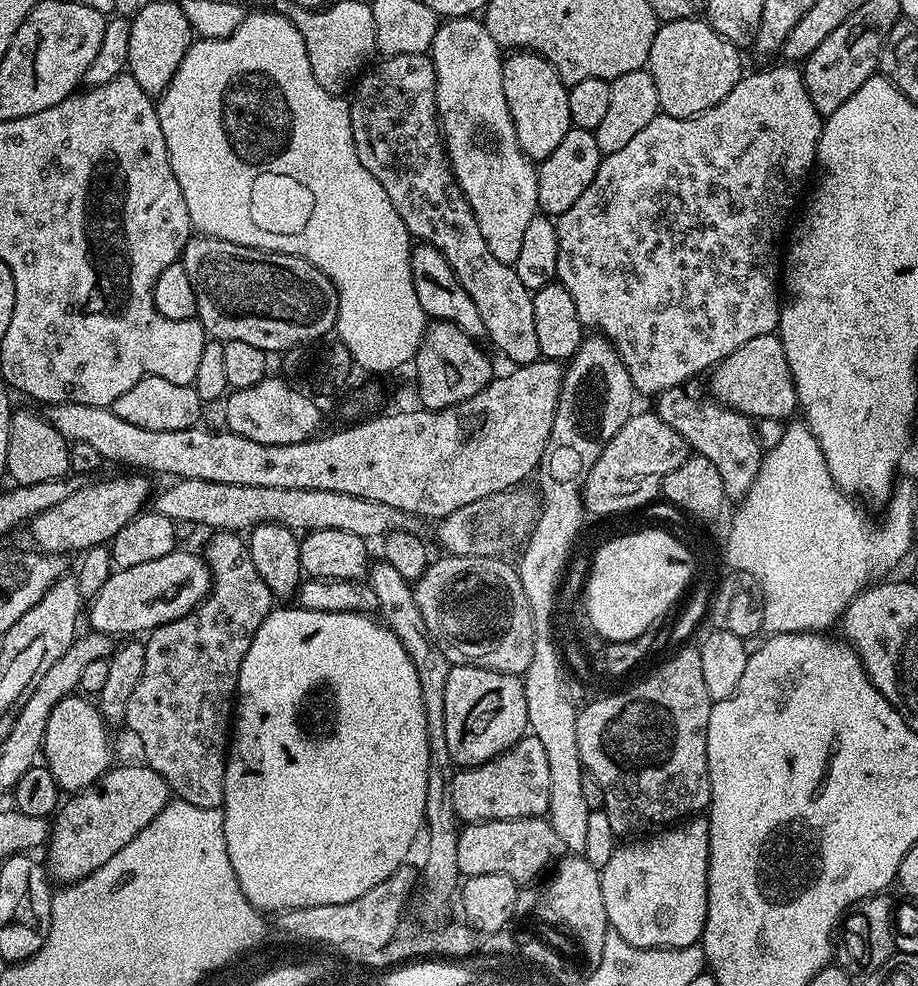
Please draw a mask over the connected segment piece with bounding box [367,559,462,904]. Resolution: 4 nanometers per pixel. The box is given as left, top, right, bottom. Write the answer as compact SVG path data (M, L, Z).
M381 559L380 564L373 563L368 569L368 580L374 590L374 594L378 594L378 606L380 607L379 615L382 617L383 623L387 624L393 632L396 632L400 641L406 646L406 652L410 654L410 658L414 662L414 670L418 670L418 682L422 682L422 706L426 710L426 722L428 723L428 745L432 753L430 754L430 766L428 767L428 810L426 813L426 836L428 832L428 865L424 868L424 876L428 879L430 886L428 896L436 904L444 904L448 899L455 897L458 892L458 885L461 883L462 877L458 870L458 838L460 837L460 828L456 819L456 811L454 810L454 802L450 798L450 782L458 771L458 766L450 758L450 750L446 746L446 722L444 715L446 714L446 678L448 677L449 662L443 656L442 651L432 640L430 633L426 628L426 624L422 620L422 613L418 610L418 604L415 602L415 594L413 585L406 578L402 578L402 574L398 574L398 570L394 570L394 566L386 559Z

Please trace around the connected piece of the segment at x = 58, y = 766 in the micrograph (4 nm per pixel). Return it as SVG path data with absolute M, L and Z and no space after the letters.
M80 694L62 698L62 702L54 706L44 731L43 763L56 779L56 785L68 794L75 794L82 788L90 787L114 764L112 740L108 737L109 725L104 723L99 707L88 700L91 699Z

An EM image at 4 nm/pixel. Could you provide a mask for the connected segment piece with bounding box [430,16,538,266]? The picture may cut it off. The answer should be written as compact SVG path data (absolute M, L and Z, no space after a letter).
M458 16L441 23L430 55L436 71L436 111L452 172L478 218L490 254L515 266L526 226L538 215L538 168L518 146L502 90L502 49L490 38L483 19Z

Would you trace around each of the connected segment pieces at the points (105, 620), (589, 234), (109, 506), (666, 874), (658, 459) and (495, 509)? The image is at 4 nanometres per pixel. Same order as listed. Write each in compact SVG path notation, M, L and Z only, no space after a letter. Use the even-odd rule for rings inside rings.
M177 550L162 558L154 558L154 562L142 562L139 566L126 566L112 571L102 590L91 597L89 604L92 605L89 608L87 605L86 620L92 623L89 624L91 631L104 632L114 638L119 638L123 632L144 634L190 614L211 590L212 572L203 555L196 553L195 556L192 552Z
M783 63L765 67L768 68L765 72L741 75L734 90L730 90L730 94L726 94L718 106L706 110L701 116L679 120L673 116L657 114L628 145L622 146L622 150L614 150L614 154L601 159L598 174L594 174L594 182L590 182L582 198L578 198L578 202L574 202L574 206L570 206L570 210L563 212L555 221L560 247L556 280L566 286L566 290L570 290L570 298L574 298L578 318L585 329L598 330L599 335L607 336L616 345L630 374L630 382L641 397L655 398L666 390L687 385L687 380L694 379L699 372L707 373L715 368L721 360L734 354L738 346L750 342L750 338L773 335L780 327L782 241L789 227L788 215L804 188L808 171L816 164L816 147L824 128L820 111L810 100L804 85L803 71L791 63Z
M144 474L134 475L138 476L116 476L113 480L100 480L97 484L87 483L83 488L74 490L74 494L70 494L70 498L64 499L63 502L58 502L58 506L50 506L50 510L38 514L30 521L32 540L36 543L33 545L39 551L49 554L69 554L68 552L82 554L88 548L111 542L118 534L118 530L122 530L122 526L126 526L126 522L130 522L135 516L139 516L141 512L145 511L147 504L144 503L147 500L149 503L149 477Z
M688 818L643 838L621 843L614 854L610 854L610 862L600 869L602 902L606 902L606 918L611 931L622 934L630 946L639 948L681 948L697 943L704 935L706 922L709 858L710 830L704 818Z
M637 411L610 438L610 442L602 450L598 462L590 470L584 483L584 506L589 513L596 516L612 516L615 512L628 512L631 508L640 508L659 497L666 474L670 470L678 470L682 462L690 455L687 440L678 434L655 411Z
M509 490L478 498L470 506L458 506L454 514L439 521L436 536L447 555L478 555L499 557L511 548L519 549L528 539L534 523L532 496L524 490Z

